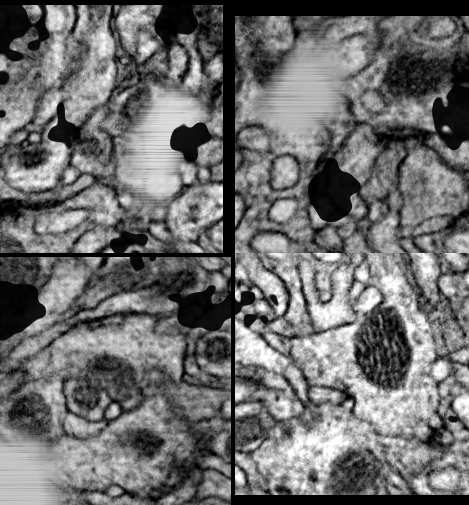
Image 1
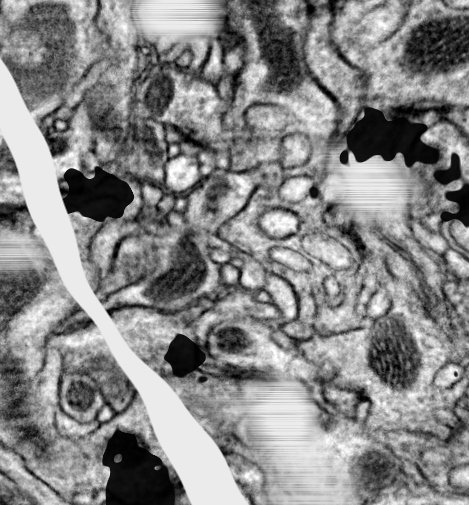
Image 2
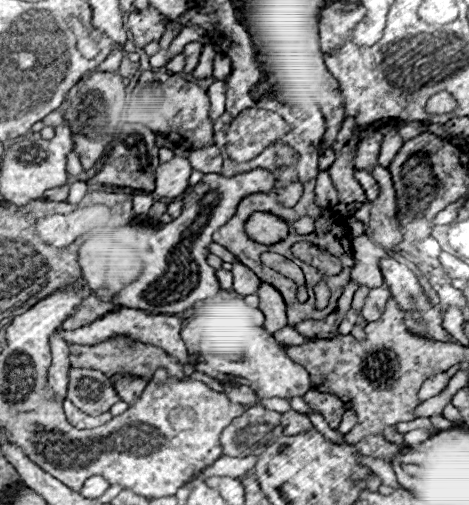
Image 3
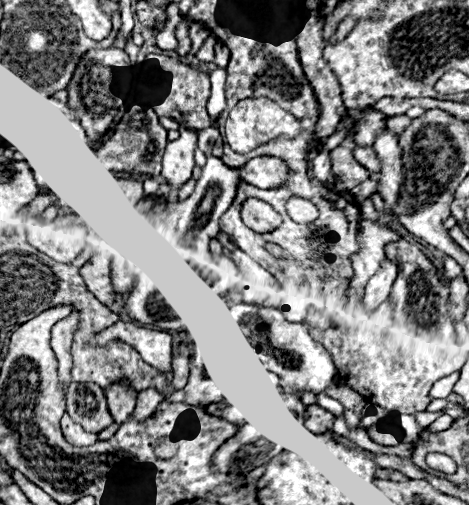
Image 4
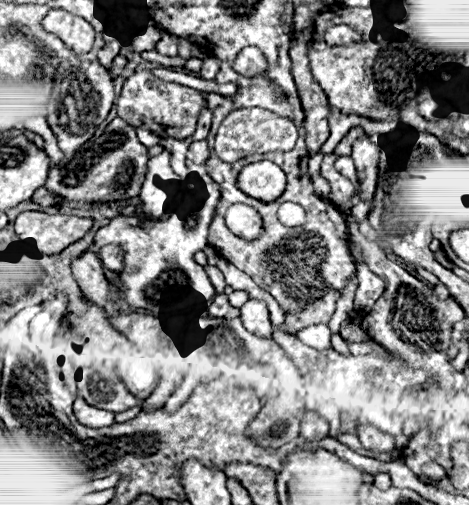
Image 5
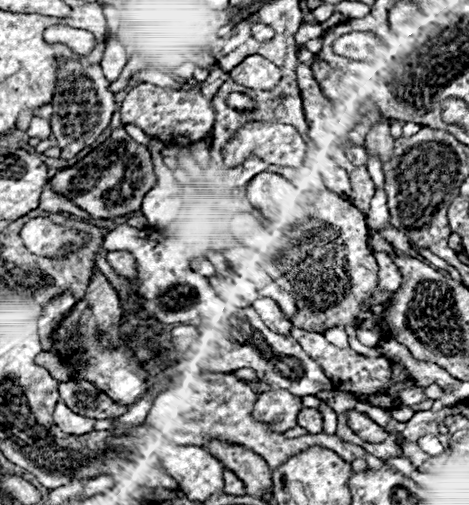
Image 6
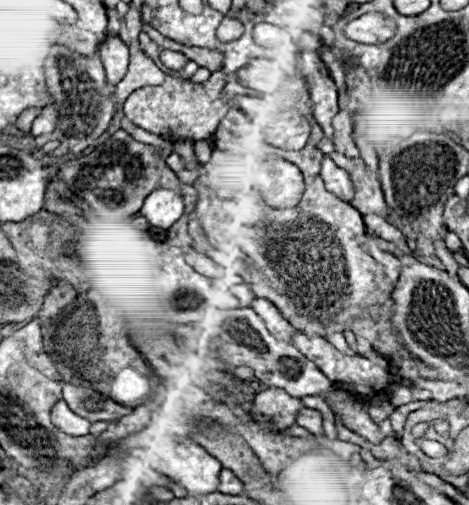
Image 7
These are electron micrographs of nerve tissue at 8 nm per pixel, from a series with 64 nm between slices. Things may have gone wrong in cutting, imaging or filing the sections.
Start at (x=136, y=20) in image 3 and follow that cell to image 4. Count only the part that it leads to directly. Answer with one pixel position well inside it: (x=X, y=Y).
(x=148, y=16)

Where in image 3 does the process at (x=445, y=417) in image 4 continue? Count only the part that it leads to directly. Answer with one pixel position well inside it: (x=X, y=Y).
(x=416, y=438)

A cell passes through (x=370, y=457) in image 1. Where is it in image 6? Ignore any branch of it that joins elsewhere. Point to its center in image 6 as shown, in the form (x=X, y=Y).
(x=314, y=487)

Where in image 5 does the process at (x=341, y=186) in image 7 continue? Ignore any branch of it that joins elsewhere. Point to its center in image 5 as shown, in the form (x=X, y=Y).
(x=322, y=187)

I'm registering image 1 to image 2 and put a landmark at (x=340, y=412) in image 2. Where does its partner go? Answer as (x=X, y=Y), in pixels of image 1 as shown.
(x=324, y=412)

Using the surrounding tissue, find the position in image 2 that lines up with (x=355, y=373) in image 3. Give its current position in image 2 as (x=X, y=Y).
(x=367, y=365)

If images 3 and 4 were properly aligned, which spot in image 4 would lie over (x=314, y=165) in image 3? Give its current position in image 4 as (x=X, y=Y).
(x=311, y=156)

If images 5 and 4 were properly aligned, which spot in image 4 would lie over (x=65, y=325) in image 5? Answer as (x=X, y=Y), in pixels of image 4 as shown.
(x=83, y=330)

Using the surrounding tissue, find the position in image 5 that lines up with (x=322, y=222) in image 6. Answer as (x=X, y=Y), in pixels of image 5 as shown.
(x=306, y=228)

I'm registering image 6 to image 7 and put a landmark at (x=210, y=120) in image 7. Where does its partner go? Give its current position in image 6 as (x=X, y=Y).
(x=207, y=120)

